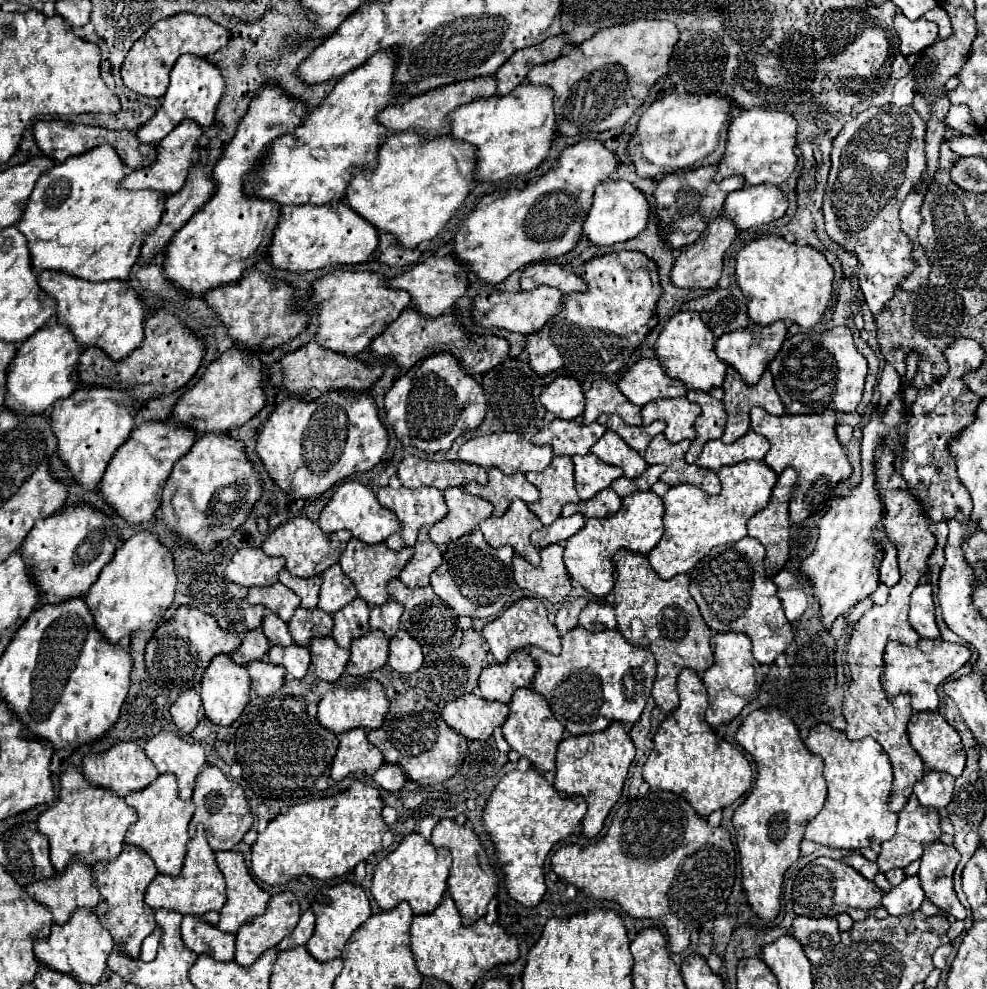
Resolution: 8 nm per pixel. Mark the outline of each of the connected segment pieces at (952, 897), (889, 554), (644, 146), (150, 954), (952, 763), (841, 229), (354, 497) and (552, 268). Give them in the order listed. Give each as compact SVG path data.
M940 841L924 843L924 855L920 861L918 877L926 897L954 919L966 919L966 909L952 889L952 873L960 861L958 851Z
M886 541L884 543L886 555L878 563L878 573L880 573L880 583L886 587L894 587L900 581L900 571L898 571L898 561L896 561L896 547Z
M670 93L656 99L642 113L638 129L628 143L628 157L634 161L638 177L656 179L666 173L720 163L732 119L730 113L730 101L714 95Z
M157 926L151 935L148 935L142 943L139 959L149 962L157 956L157 950L162 937L162 930Z
M928 711L928 713L914 713L910 717L908 723L908 737L912 747L918 751L918 755L922 757L924 765L932 771L942 771L942 773L950 773L952 777L960 777L964 763L966 763L966 755L964 755L964 747L960 741L960 735L954 731L954 727L948 725L948 721L938 713L938 711Z
M870 107L852 121L844 125L844 129L836 135L832 145L832 169L824 195L824 219L826 233L840 243L844 249L852 251L860 261L860 289L864 299L872 311L872 315L880 315L886 301L892 297L892 291L918 267L912 257L912 241L898 225L898 209L904 203L908 191L916 185L916 179L926 171L926 121L912 107Z
M344 481L342 485L338 485L338 489L330 497L330 501L324 505L318 525L324 533L336 533L340 529L348 529L348 531L352 531L352 535L356 539L360 539L368 545L382 543L382 541L386 541L388 535L392 535L400 529L400 523L398 523L398 517L394 515L394 511L382 507L376 499L374 491L358 481Z
M532 263L524 269L522 277L520 277L520 287L524 291L530 291L538 285L552 285L564 293L574 293L574 291L586 291L588 285L586 281L576 275L572 269L566 269L558 263Z

